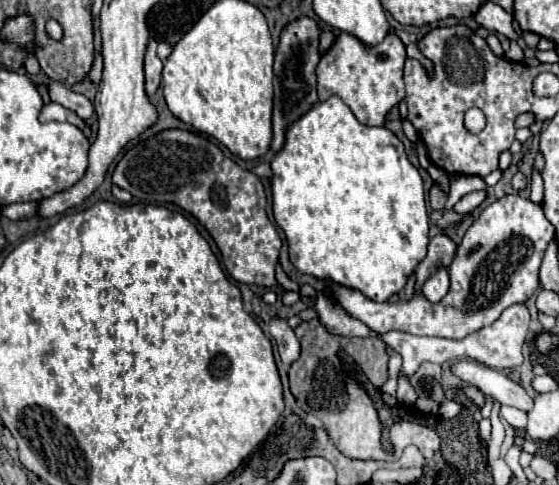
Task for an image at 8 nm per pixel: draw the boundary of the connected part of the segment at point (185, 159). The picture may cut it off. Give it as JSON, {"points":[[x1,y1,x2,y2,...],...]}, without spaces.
{"points":[[180,128,162,130,154,136,150,136,148,140,138,142,134,148,130,148,122,156,122,160,116,164,116,170,112,174,112,182,116,186,128,190,138,200,156,202,156,204,174,202,176,206,180,206,182,210,186,210,194,218,198,218,198,222,210,232,210,236,218,244,224,266,236,282,258,284,258,286,262,284,268,288,279,285,274,278,274,268,278,262,282,240,278,236,276,226,270,224,270,220,268,220,264,186,258,176,254,176,252,172,238,166,218,146,212,146,208,142,208,138,188,132,188,130,180,130]]}

